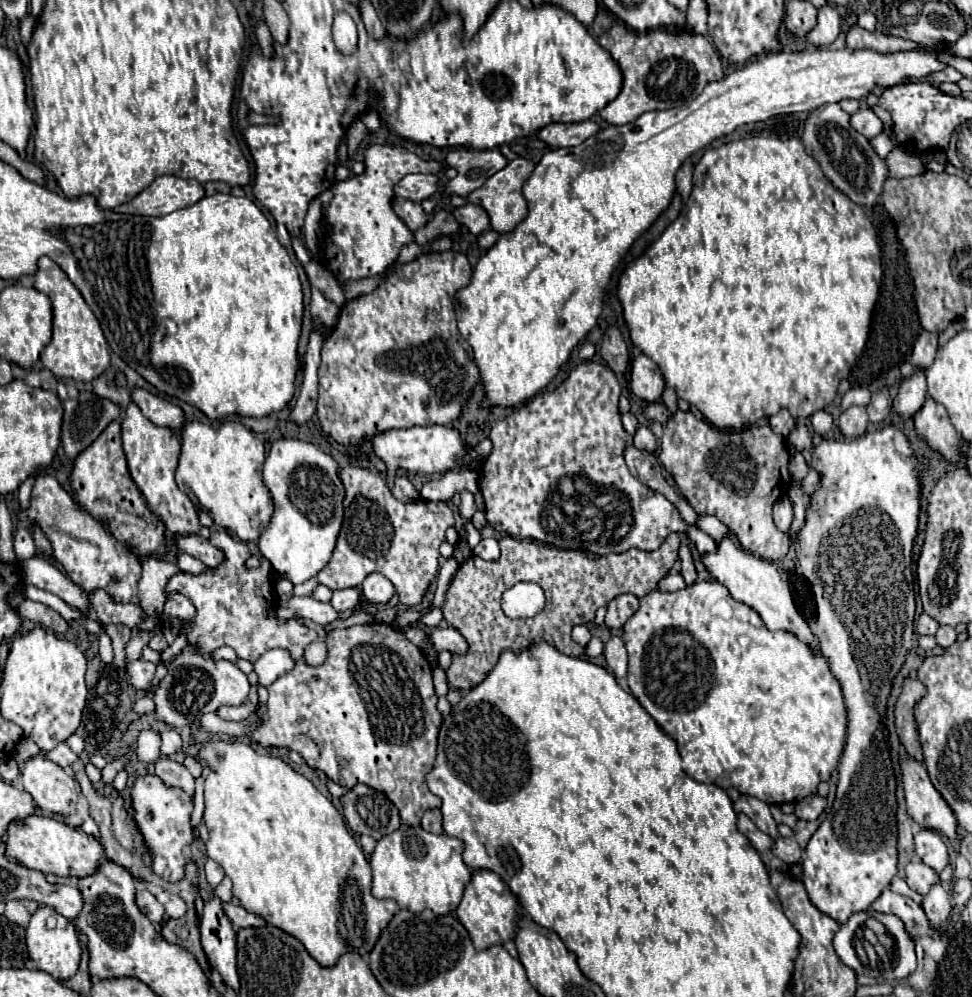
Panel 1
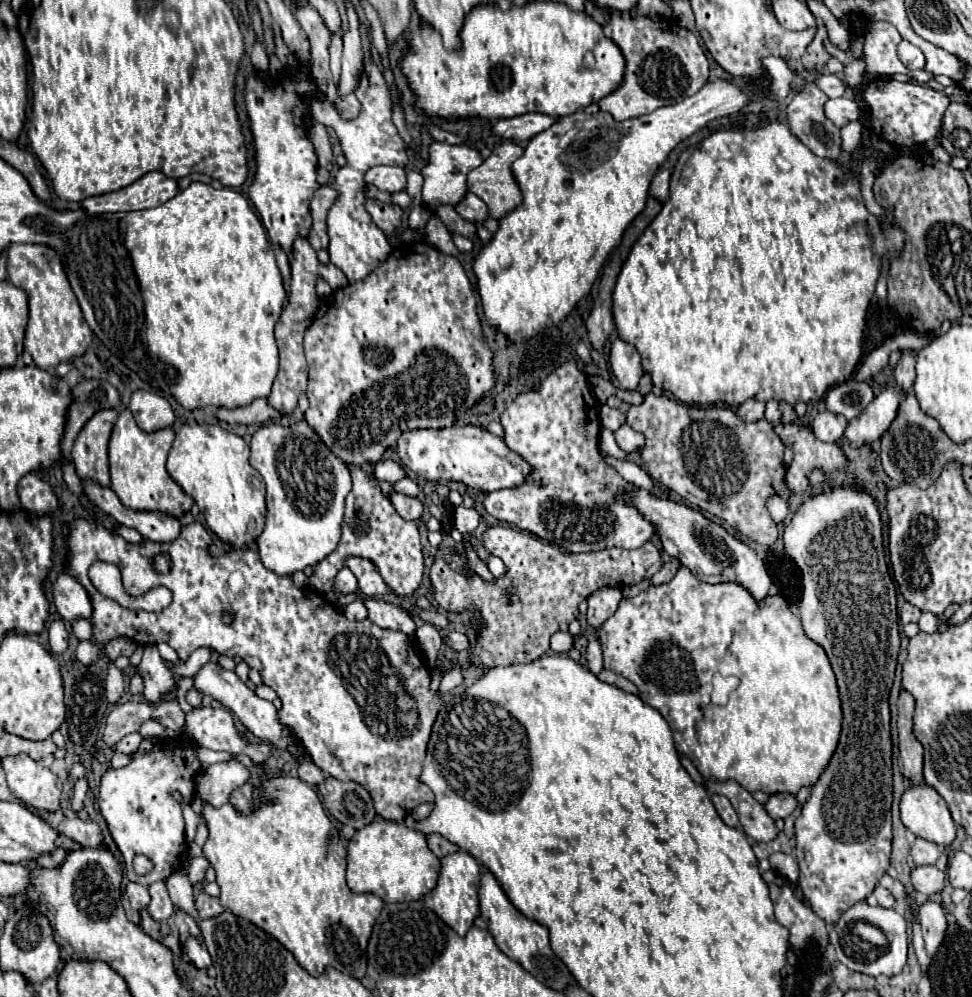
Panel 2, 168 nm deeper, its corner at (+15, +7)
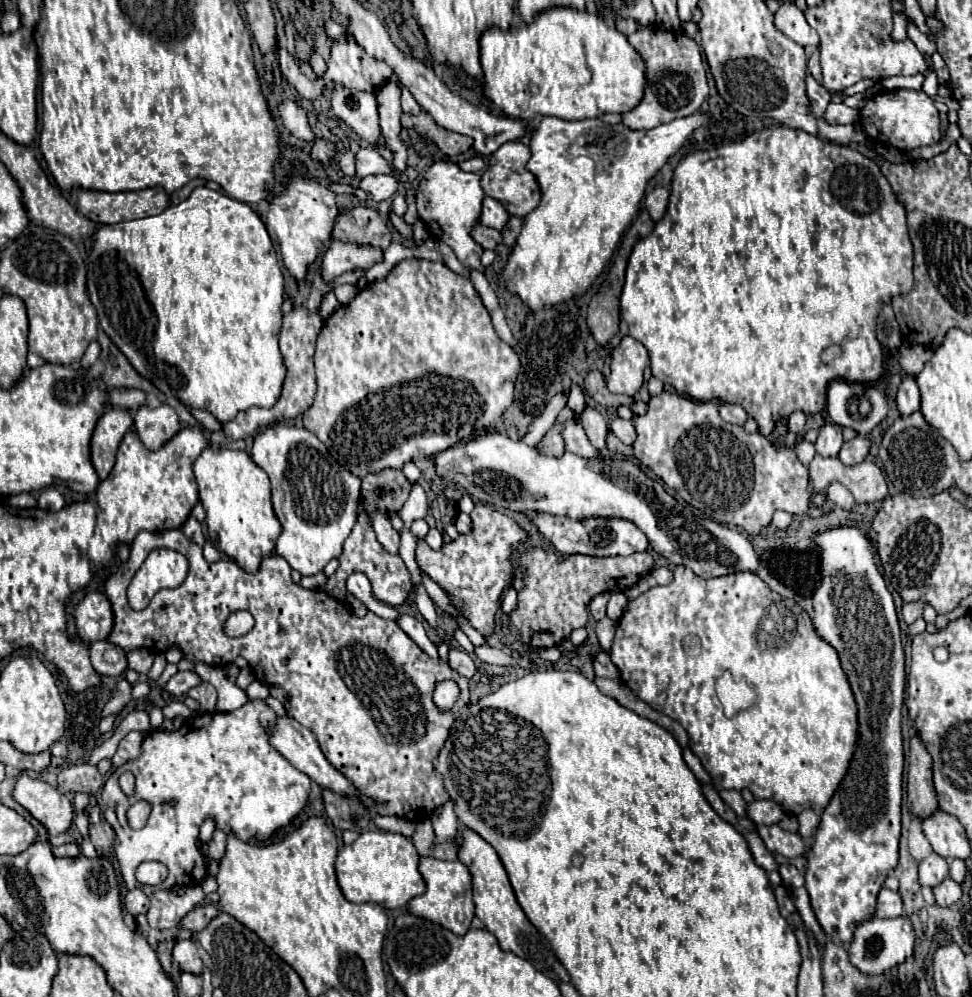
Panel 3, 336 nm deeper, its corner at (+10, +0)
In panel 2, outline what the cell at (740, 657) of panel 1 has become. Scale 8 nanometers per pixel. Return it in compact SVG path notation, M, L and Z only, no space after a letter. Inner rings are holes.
M680 567L676 577L670 583L662 583L662 585L650 585L646 591L640 591L636 597L628 597L622 599L618 605L618 611L608 617L602 627L598 629L598 639L604 647L604 667L610 671L618 671L620 675L624 675L628 681L632 681L638 687L638 697L654 707L656 711L660 711L660 715L670 723L670 729L680 737L676 751L680 755L686 755L696 769L708 777L714 779L718 783L722 781L736 781L740 783L744 789L748 789L750 793L754 791L764 791L768 795L774 793L792 793L796 795L800 787L804 785L814 785L820 777L820 773L824 771L824 767L828 765L836 745L838 745L838 737L840 737L840 723L842 723L842 709L840 709L840 697L838 697L838 687L836 687L836 679L830 667L830 661L824 653L824 649L810 641L804 635L804 629L800 625L800 619L792 613L790 605L784 601L784 597L780 595L772 595L768 599L764 599L764 603L756 603L752 599L752 595L748 595L748 591L744 591L744 587L736 585L736 583L720 583L720 585L710 585L704 583L700 579L696 579L696 575L692 575L686 567ZM714 675L722 675L722 677L738 677L740 685L736 691L730 691L726 705L714 705L712 703L712 693L714 693ZM734 711L734 715L730 717L730 713ZM734 721L734 725L730 725ZM730 727L730 729L728 729ZM700 735L700 737L698 737ZM704 739L710 739L712 743L706 743ZM700 741L700 743L698 743ZM702 741L704 741L704 751L702 751ZM716 741L716 743L714 743ZM736 741L736 743L734 743ZM696 745L696 747L694 747ZM696 749L696 751L694 751ZM700 751L700 753L698 753Z

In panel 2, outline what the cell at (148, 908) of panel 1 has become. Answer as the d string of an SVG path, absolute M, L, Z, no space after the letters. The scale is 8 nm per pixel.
M128 883L126 885L126 897L128 897L134 911L142 911L150 903L148 889L144 885L138 885L138 883Z

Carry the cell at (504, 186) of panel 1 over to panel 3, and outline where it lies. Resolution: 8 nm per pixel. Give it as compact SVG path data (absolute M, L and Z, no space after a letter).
M519 140L513 142L505 142L503 146L499 146L491 158L489 158L489 166L481 176L481 186L485 190L487 196L497 198L513 216L527 216L533 208L539 206L541 202L541 188L535 180L535 176L523 166L523 160L531 158L531 150L529 146L525 146Z

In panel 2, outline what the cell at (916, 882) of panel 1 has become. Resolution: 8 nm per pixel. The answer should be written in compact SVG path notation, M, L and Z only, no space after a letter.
M920 865L920 867L912 867L910 879L912 879L912 887L920 895L932 897L944 889L946 875L934 865Z

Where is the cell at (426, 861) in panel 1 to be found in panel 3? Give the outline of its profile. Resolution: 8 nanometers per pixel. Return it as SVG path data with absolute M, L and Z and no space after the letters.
M365 830L353 844L337 852L335 872L339 888L349 902L375 902L383 908L401 908L413 896L425 892L425 882L417 870L417 862L419 854L411 838L383 830Z

